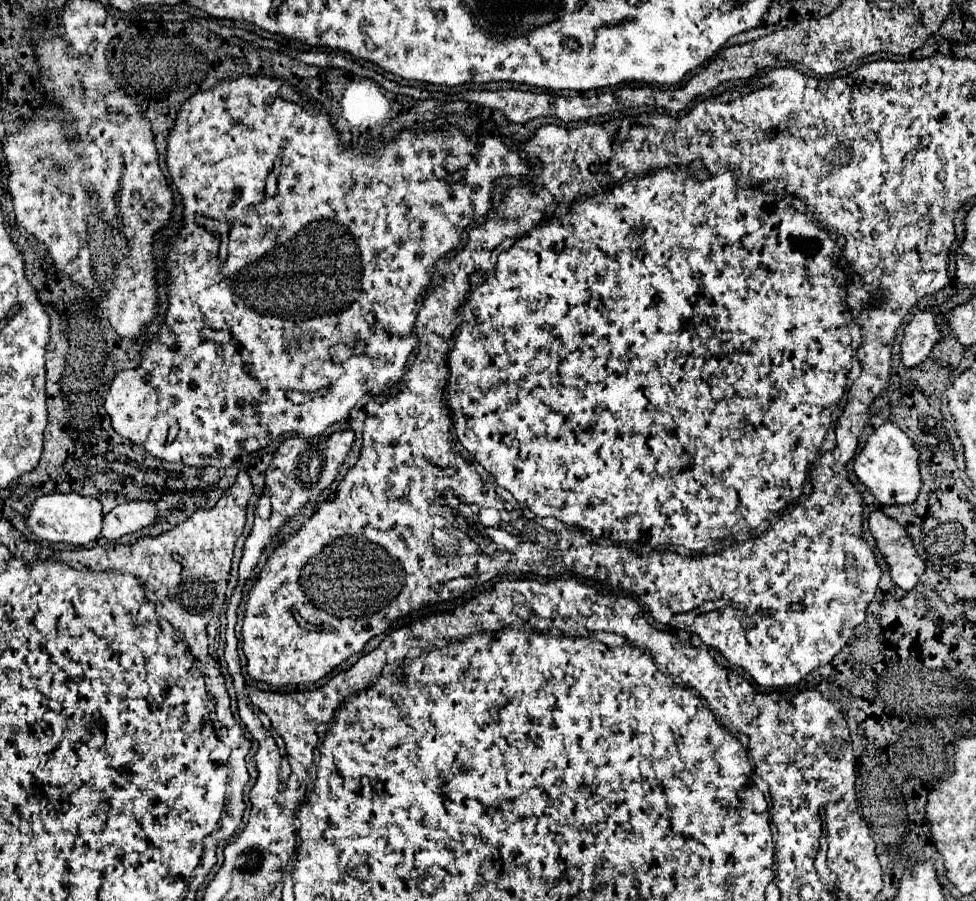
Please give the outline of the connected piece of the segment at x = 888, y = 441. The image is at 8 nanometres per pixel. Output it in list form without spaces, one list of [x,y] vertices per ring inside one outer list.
[[[892,422],[876,428],[862,452],[854,460],[854,472],[858,480],[872,492],[880,504],[910,504],[916,500],[920,490],[920,470],[918,470],[918,452],[912,440]]]

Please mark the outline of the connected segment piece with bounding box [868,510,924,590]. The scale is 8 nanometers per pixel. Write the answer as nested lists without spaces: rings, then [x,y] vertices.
[[[880,510],[870,512],[868,526],[876,538],[876,548],[888,562],[894,584],[902,590],[912,590],[924,574],[924,562],[916,554],[912,538],[898,522],[884,516]]]

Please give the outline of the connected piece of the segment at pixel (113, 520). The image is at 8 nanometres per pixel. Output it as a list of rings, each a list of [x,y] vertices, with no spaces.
[[[128,502],[120,504],[104,516],[102,538],[116,542],[120,536],[138,532],[156,520],[158,508],[152,502]]]

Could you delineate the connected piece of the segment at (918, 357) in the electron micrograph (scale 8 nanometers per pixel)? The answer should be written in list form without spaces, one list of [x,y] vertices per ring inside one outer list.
[[[914,312],[912,320],[904,328],[902,338],[902,364],[906,368],[920,364],[938,342],[940,332],[930,312]]]

